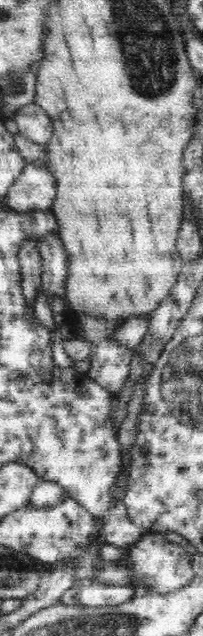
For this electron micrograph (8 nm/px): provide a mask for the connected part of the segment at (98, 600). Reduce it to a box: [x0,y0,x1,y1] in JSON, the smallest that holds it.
[59,582,137,607]

